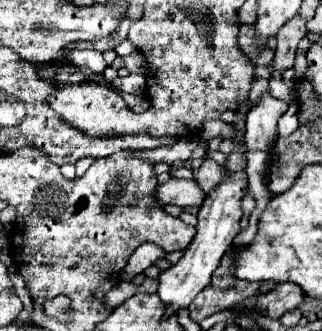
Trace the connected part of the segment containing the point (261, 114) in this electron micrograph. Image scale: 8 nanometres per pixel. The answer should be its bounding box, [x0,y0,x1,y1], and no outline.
[245,92,289,150]

